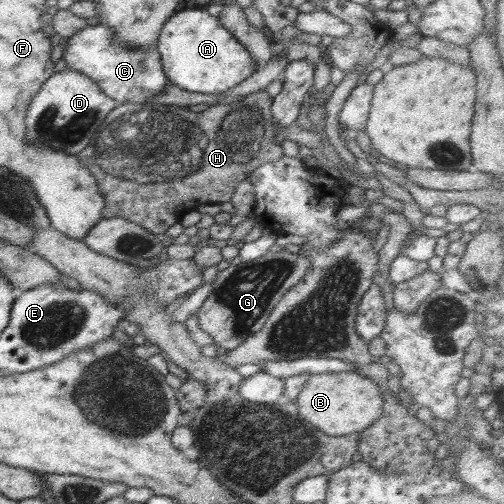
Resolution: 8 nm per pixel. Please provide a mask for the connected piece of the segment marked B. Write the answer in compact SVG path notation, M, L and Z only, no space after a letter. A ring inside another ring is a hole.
M356 372L310 374L306 386L300 390L294 403L300 410L300 416L314 429L321 430L328 436L346 436L360 433L382 416L384 399L380 392L379 383Z

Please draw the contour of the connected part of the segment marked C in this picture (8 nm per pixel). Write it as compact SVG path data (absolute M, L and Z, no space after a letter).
M95 22L86 25L68 39L61 59L66 62L66 68L90 78L94 84L98 84L102 94L118 104L151 102L170 83L156 47L148 50L124 50L112 38L112 28Z

